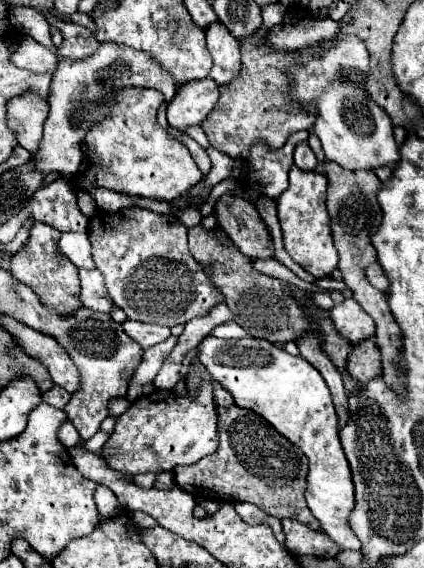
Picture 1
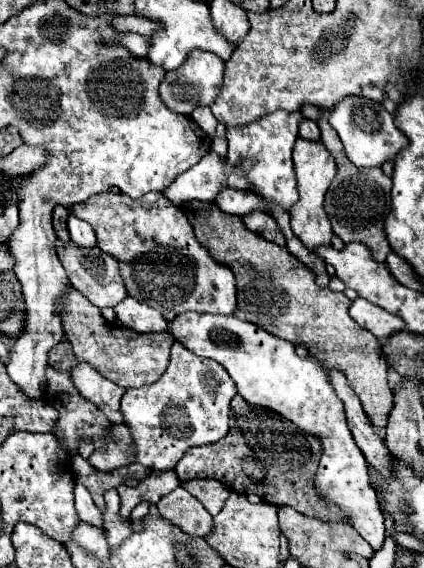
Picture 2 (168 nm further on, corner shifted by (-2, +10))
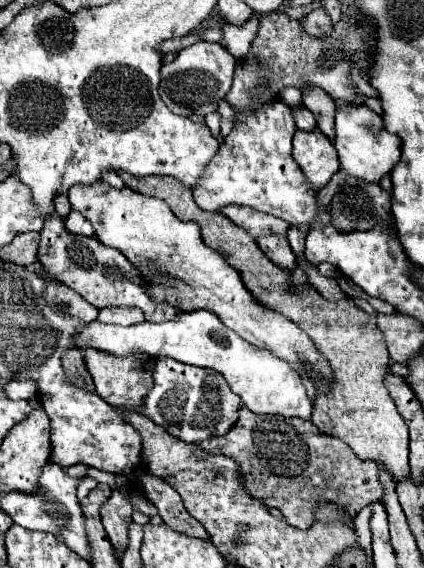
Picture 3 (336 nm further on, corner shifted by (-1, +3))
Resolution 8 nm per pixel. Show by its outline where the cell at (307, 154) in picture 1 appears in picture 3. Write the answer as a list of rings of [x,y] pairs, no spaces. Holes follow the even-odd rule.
[[[292,108],[292,110],[294,110],[294,120],[296,120],[298,130],[312,132],[316,128],[316,120],[310,110],[306,110],[306,108]]]

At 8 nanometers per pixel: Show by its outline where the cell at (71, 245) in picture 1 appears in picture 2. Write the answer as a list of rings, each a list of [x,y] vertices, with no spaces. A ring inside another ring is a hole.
[[[71,213],[69,221],[67,221],[67,227],[69,227],[69,233],[71,233],[71,241],[75,241],[79,247],[97,245],[95,231],[91,229],[91,225],[87,221],[83,221],[83,219],[79,219]]]

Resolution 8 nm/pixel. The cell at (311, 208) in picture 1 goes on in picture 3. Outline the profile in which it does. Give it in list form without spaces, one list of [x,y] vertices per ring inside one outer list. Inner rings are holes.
[[[318,128],[312,132],[298,130],[294,134],[292,156],[314,192],[322,190],[340,168],[334,144]]]

